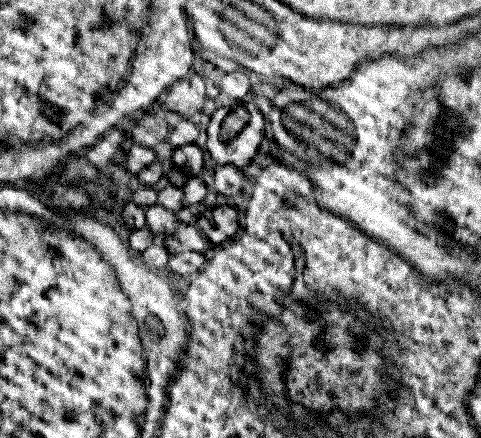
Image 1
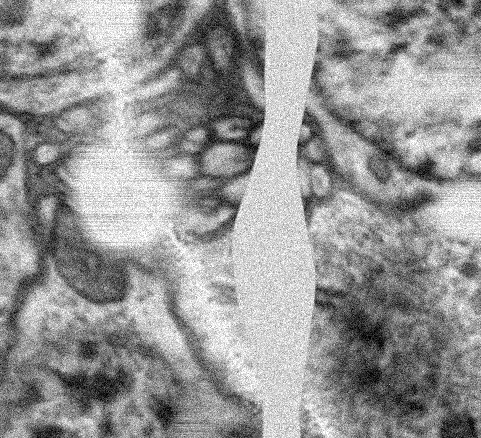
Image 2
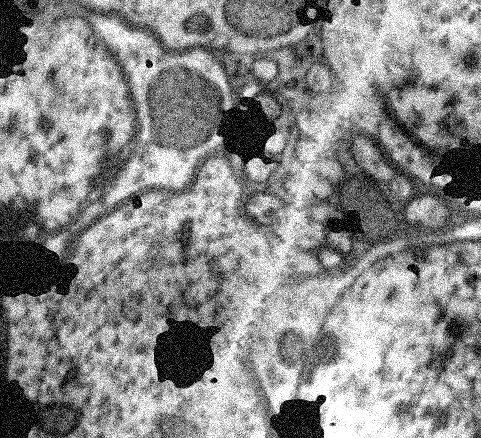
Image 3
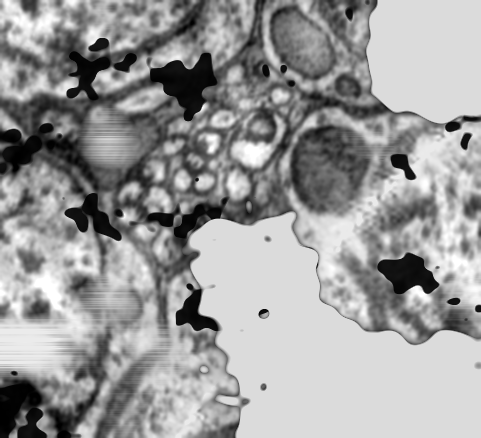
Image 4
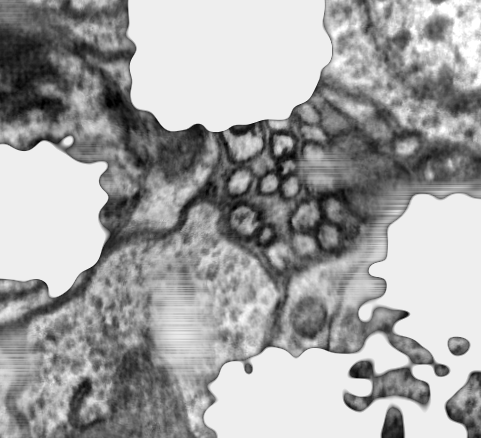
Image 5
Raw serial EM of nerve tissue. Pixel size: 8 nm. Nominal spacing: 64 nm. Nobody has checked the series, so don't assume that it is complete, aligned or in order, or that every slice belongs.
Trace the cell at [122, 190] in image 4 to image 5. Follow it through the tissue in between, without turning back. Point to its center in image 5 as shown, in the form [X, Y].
[330, 208]

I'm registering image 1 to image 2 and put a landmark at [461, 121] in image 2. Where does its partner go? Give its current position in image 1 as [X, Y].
[96, 387]

